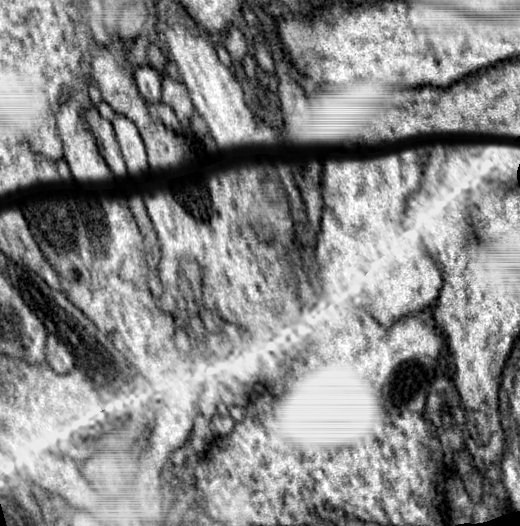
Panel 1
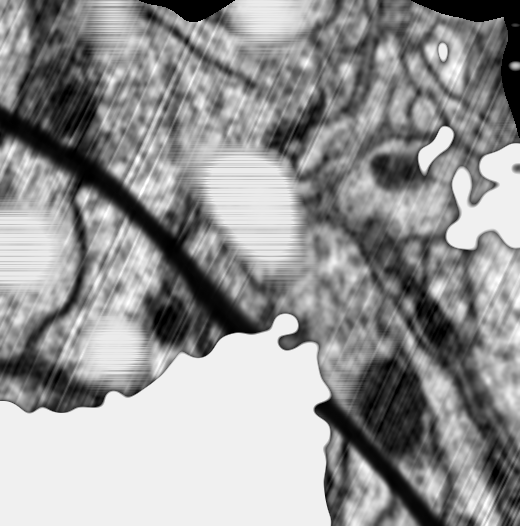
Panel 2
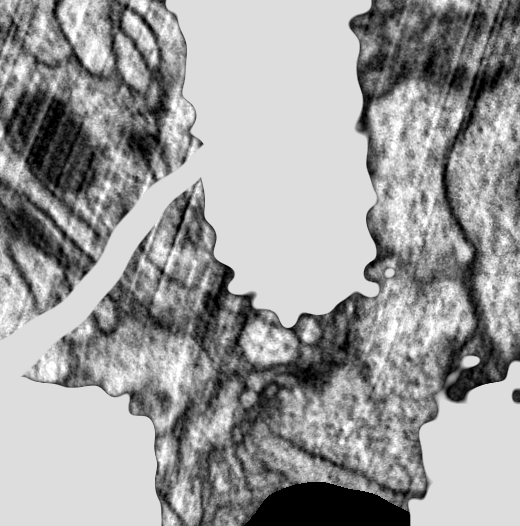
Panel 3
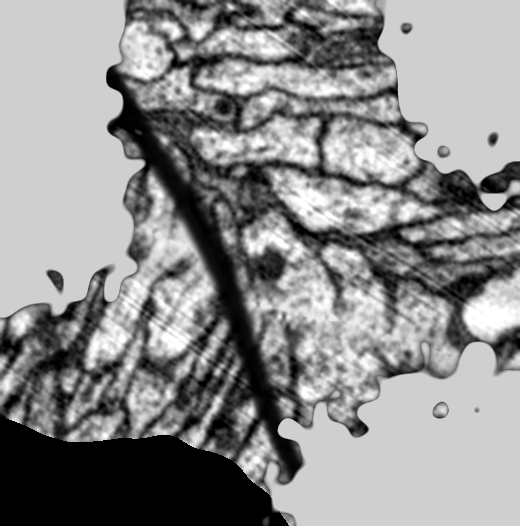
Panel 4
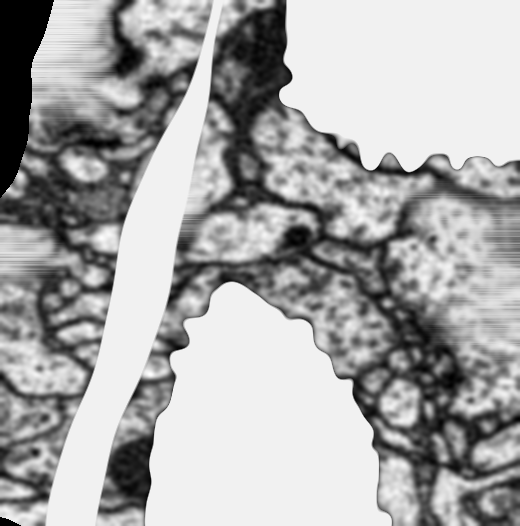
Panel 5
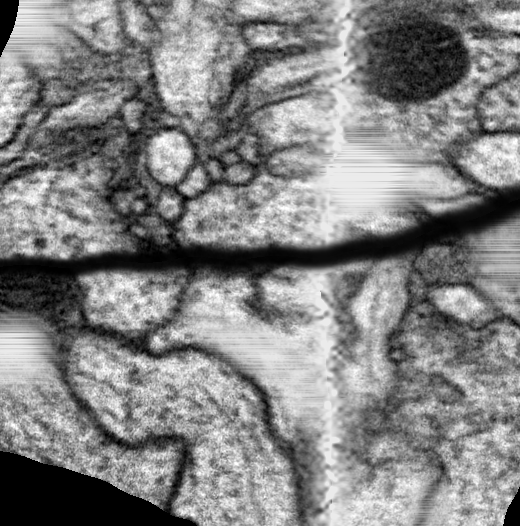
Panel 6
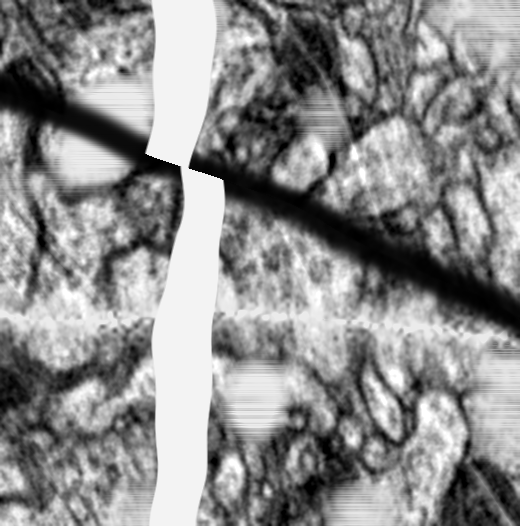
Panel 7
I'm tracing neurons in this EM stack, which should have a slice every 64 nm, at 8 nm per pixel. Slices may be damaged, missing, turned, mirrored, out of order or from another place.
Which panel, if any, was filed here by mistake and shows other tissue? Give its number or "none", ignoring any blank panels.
4

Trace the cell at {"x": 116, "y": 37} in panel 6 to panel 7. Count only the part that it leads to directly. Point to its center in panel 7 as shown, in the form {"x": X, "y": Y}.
{"x": 429, "y": 51}

